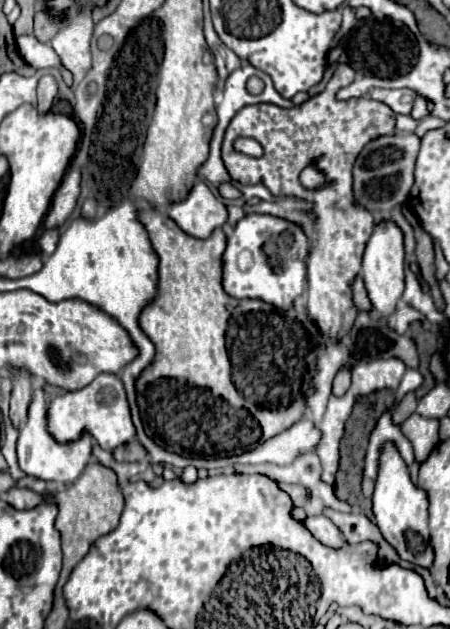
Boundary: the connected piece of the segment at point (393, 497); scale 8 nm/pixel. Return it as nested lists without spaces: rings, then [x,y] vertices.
[[[385,445],[379,461],[379,477],[373,493],[373,513],[383,539],[399,553],[401,559],[419,567],[433,565],[433,549],[429,545],[427,529],[427,493],[411,483],[409,469],[393,445]]]

